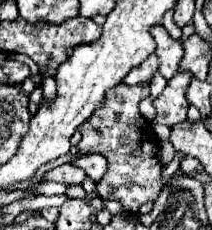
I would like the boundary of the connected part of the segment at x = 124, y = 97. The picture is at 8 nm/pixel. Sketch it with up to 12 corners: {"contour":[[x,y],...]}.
{"contour":[[149,83],[107,91],[81,125],[103,199],[137,213],[165,189],[159,141],[139,113]]}

